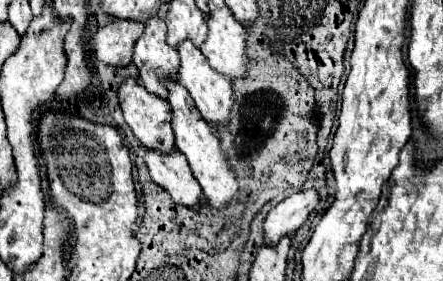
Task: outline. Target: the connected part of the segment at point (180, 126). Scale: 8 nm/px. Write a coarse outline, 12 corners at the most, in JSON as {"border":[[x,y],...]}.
{"border":[[169,89],[175,145],[207,203],[225,209],[239,191],[219,137],[187,89]]}

